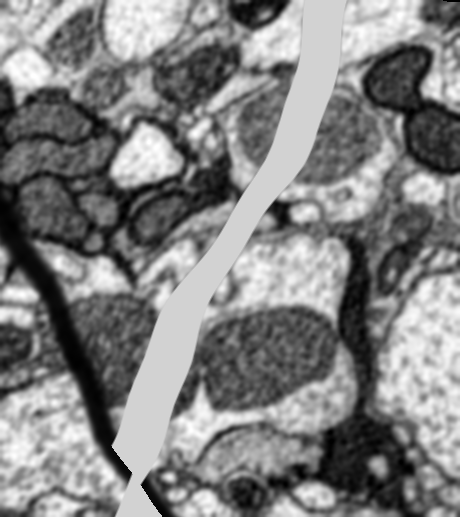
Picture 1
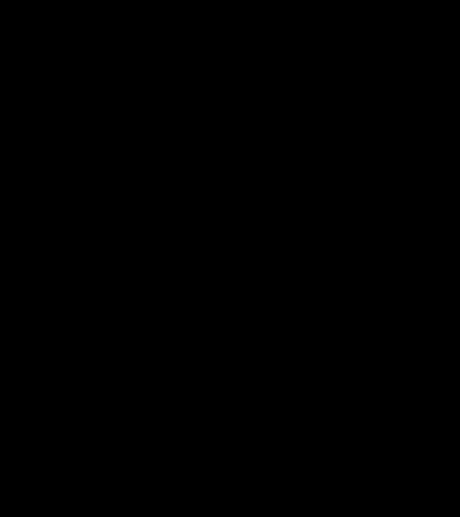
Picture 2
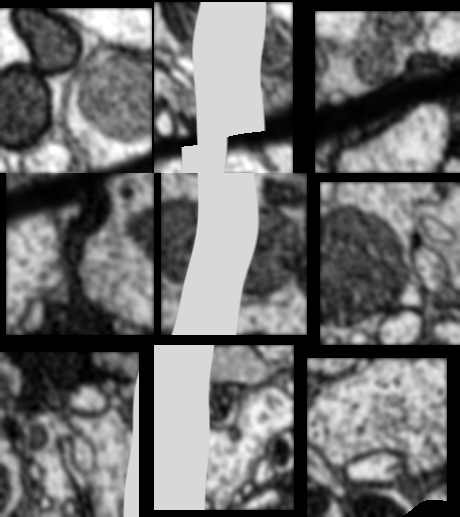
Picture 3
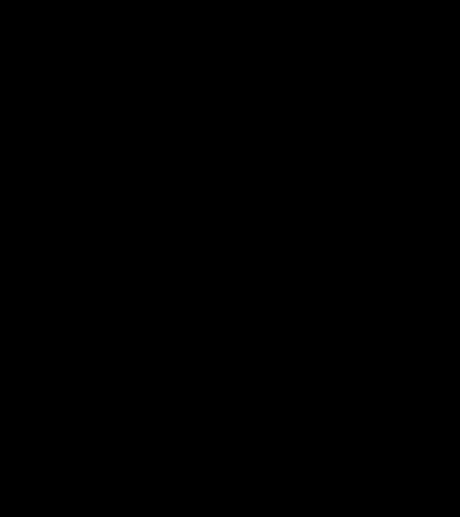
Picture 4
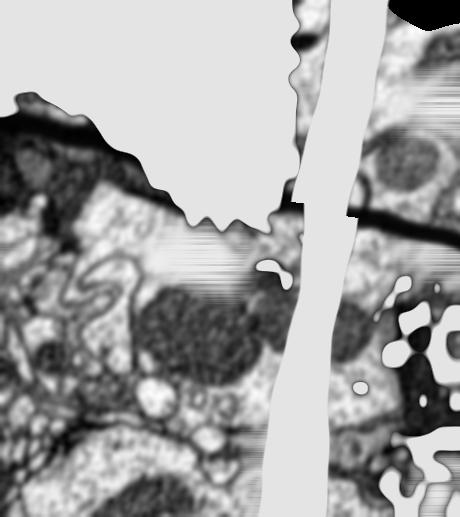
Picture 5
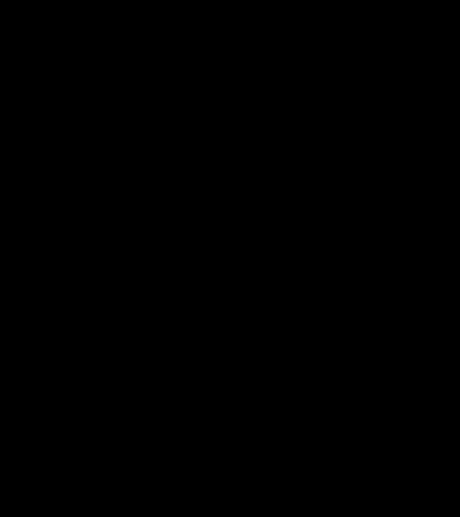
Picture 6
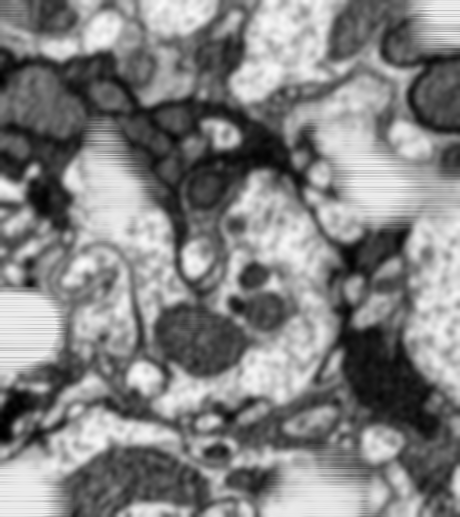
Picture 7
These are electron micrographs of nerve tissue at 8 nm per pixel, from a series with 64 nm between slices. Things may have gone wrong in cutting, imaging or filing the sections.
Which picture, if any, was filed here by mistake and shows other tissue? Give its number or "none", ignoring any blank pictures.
none

